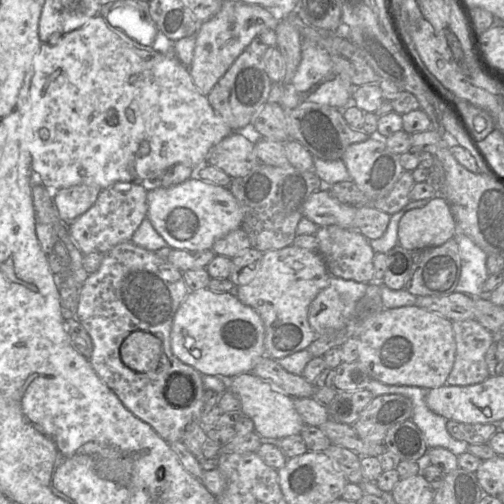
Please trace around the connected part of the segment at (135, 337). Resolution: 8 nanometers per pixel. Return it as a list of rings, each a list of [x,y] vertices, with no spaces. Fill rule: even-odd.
[[[133,331],[121,344],[122,362],[131,370],[139,373],[151,371],[160,363],[162,342],[153,334]]]

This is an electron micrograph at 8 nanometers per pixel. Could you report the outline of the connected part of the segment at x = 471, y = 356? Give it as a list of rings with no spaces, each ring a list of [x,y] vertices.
[[[475,319],[453,321],[452,327],[456,353],[446,384],[467,386],[483,382],[490,376],[485,356],[494,335]]]

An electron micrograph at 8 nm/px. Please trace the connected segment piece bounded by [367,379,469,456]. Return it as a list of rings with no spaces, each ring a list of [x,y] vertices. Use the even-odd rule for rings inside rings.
[[[376,379],[370,380],[367,389],[374,396],[401,394],[409,398],[413,404],[411,420],[422,431],[428,448],[443,447],[456,456],[467,452],[469,443],[455,439],[447,430],[447,419],[428,408],[426,395],[430,389],[409,385],[389,385]]]

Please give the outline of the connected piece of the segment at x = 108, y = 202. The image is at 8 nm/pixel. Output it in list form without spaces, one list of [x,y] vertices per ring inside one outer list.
[[[116,182],[102,189],[91,208],[67,225],[71,237],[83,255],[107,253],[114,246],[130,241],[136,229],[147,217],[147,190],[141,184]]]

